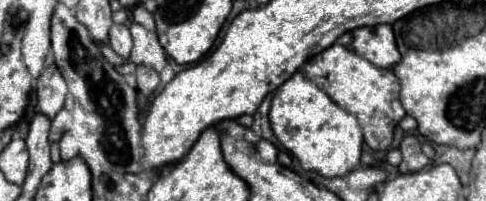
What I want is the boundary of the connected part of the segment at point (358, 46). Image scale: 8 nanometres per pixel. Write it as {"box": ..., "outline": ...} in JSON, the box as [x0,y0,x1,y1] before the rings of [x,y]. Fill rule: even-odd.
{"box":[339,24,399,68],"outline":[[[389,24],[349,30],[339,38],[339,42],[381,68],[389,68],[399,60],[399,52],[393,42],[393,30]]]}

